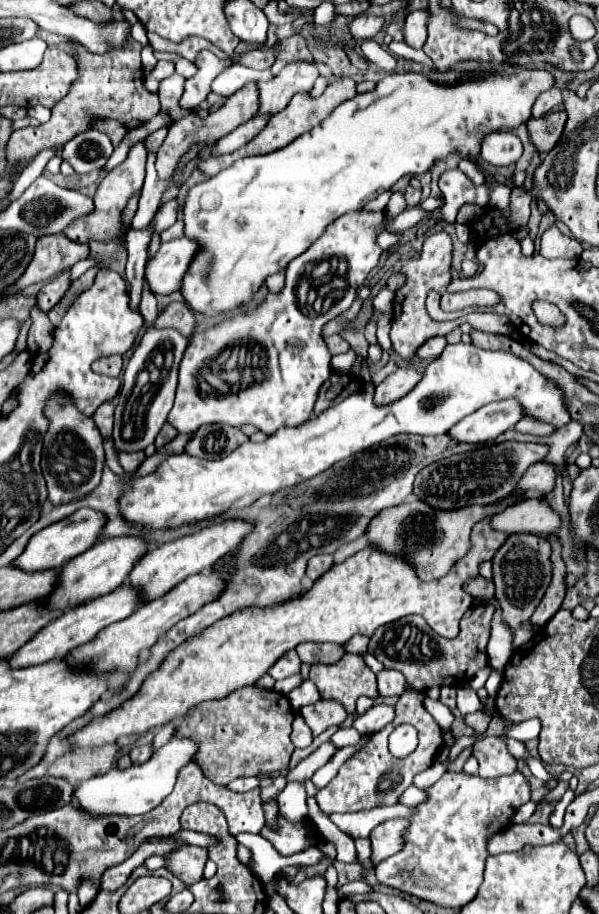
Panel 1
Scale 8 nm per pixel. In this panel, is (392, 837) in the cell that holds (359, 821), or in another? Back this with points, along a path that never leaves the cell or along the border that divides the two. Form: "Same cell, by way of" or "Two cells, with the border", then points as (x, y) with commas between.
Two cells, with the border (369, 838), (370, 832), (376, 826), (378, 826), (379, 823), (382, 823), (387, 819), (402, 817), (407, 818), (408, 820)

